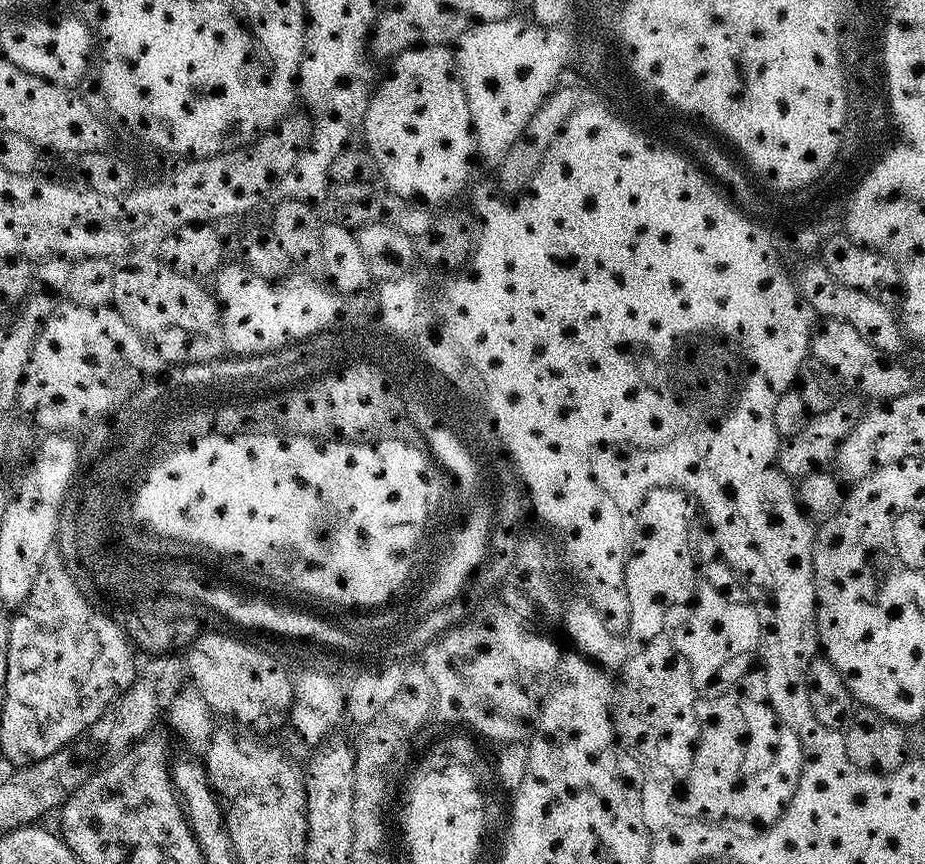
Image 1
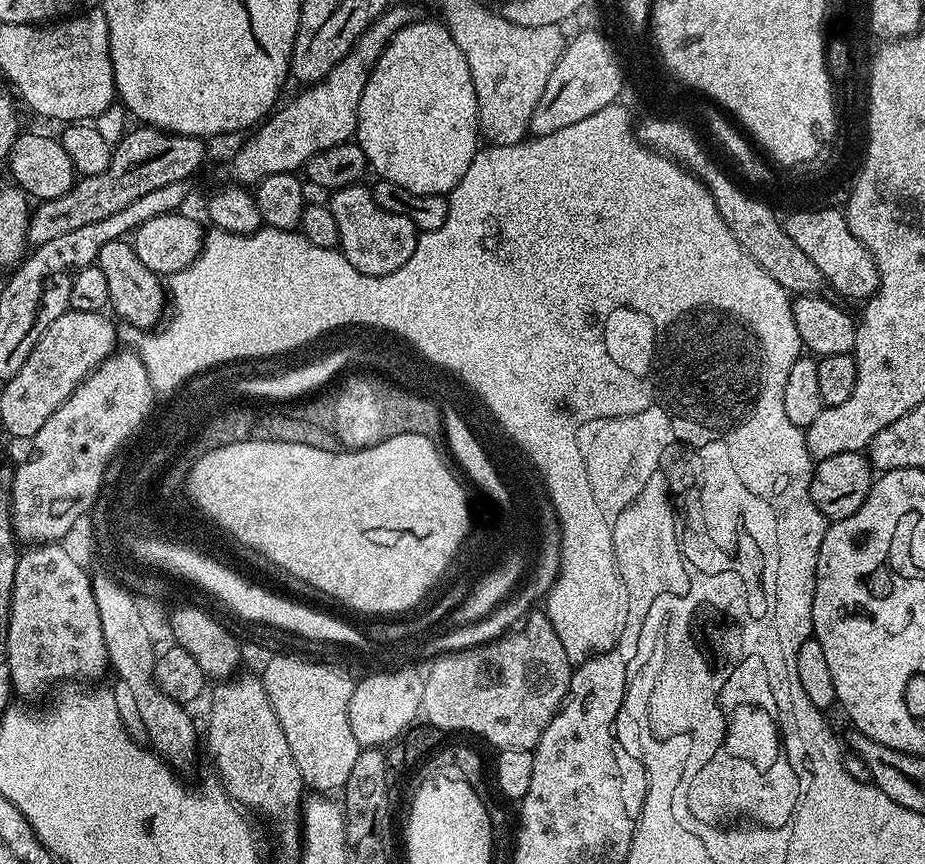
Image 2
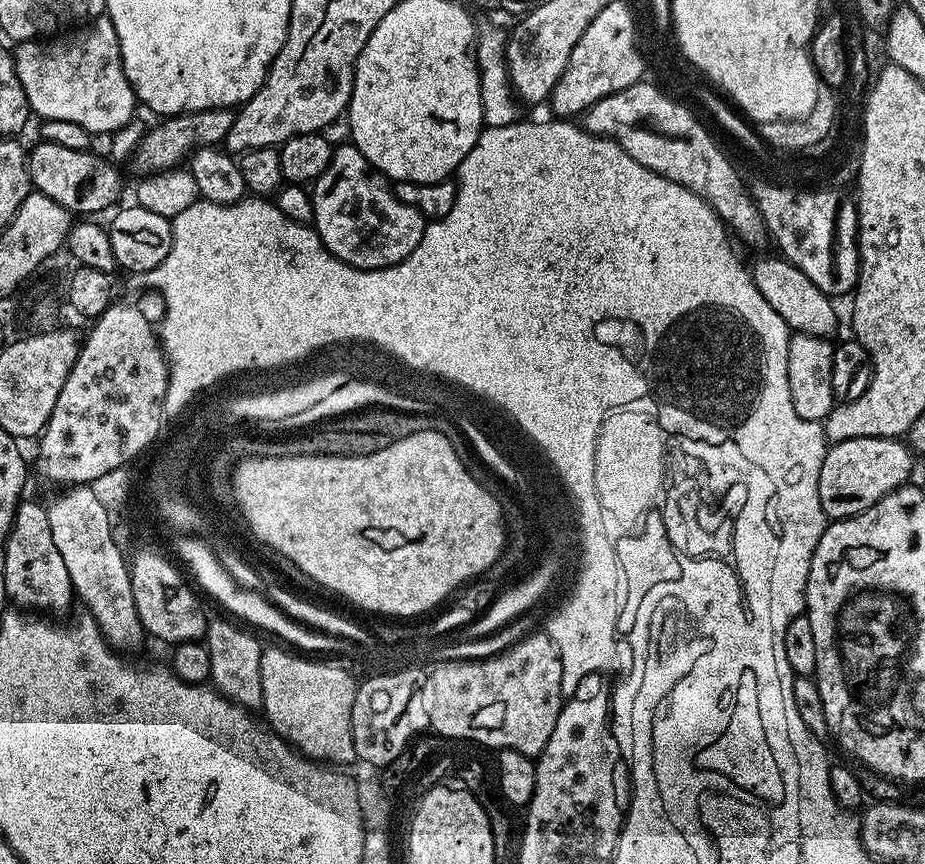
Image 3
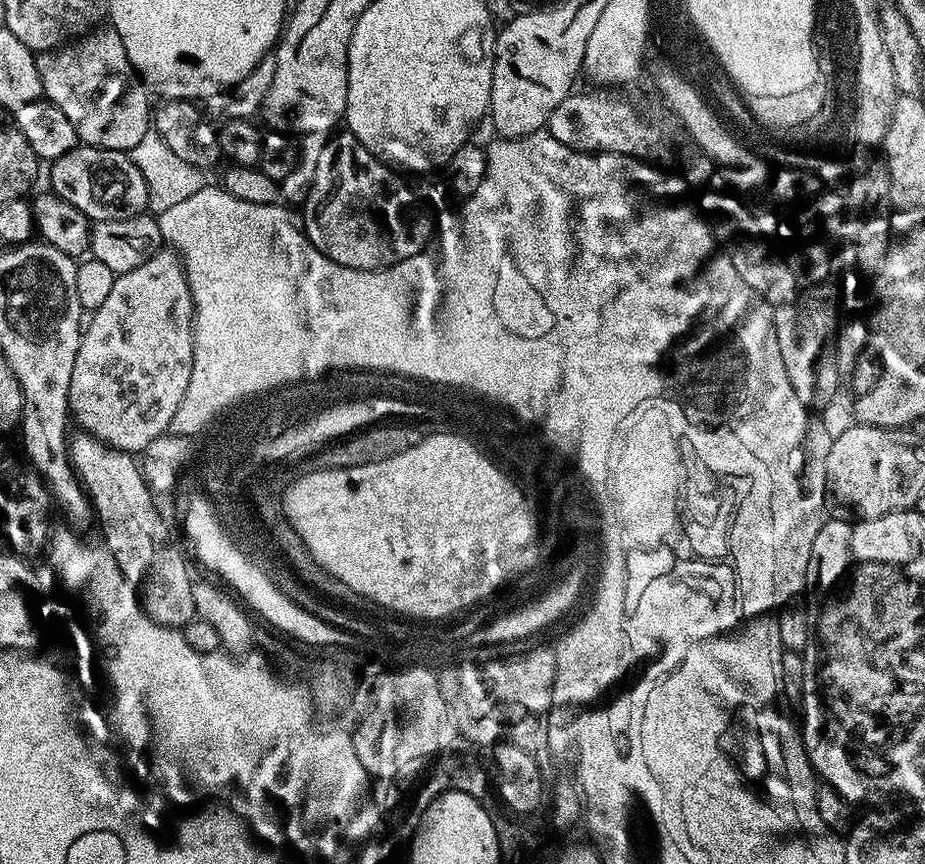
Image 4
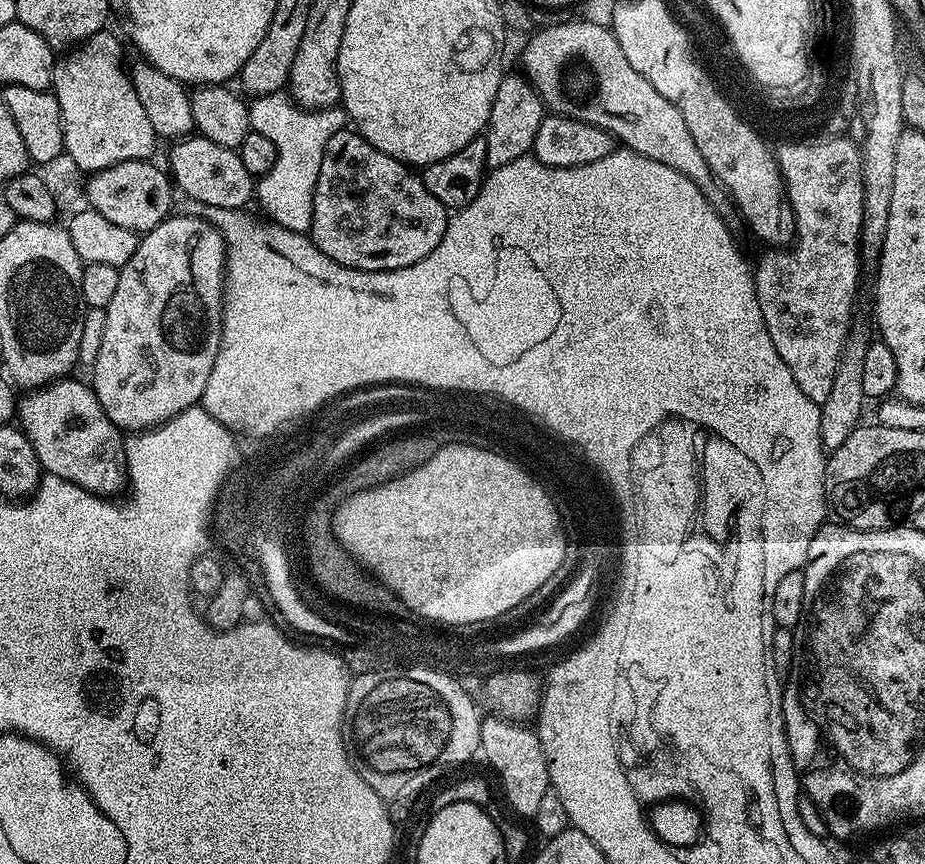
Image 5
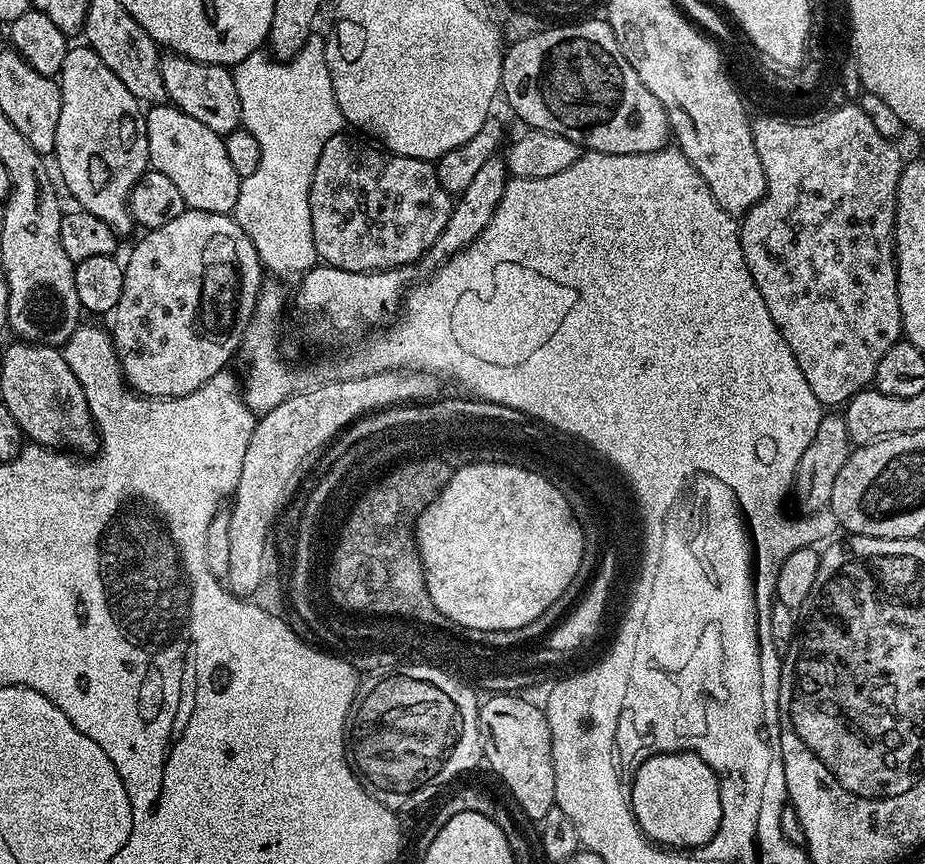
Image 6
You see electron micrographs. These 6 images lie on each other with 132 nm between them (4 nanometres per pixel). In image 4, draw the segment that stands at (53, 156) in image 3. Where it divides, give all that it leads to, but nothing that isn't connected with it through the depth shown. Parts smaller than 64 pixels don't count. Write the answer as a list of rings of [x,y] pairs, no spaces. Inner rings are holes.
[[[77,146],[70,154],[62,154],[62,158],[51,161],[49,168],[52,168],[48,172],[51,191],[58,198],[66,198],[70,206],[82,210],[89,221],[125,220],[149,211],[146,180],[129,153]]]

